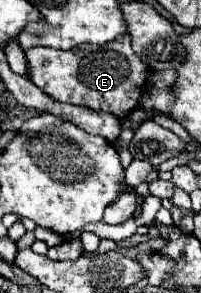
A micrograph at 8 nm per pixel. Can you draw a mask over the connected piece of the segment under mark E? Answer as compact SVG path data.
M125 34L103 46L87 44L75 46L71 50L55 50L37 46L25 52L31 66L31 82L39 86L45 94L59 102L69 102L75 106L85 106L97 112L107 112L117 118L133 112L141 100L143 88L149 86L149 68L135 54L131 38Z

